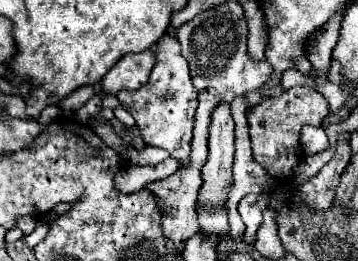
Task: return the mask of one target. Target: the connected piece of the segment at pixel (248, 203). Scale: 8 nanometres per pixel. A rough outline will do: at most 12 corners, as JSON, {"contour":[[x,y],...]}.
{"contour":[[245,196],[239,214],[247,226],[245,242],[255,242],[269,196]]}

